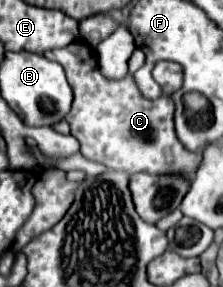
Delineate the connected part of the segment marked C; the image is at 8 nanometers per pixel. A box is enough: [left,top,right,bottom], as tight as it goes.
[44,40,200,176]

